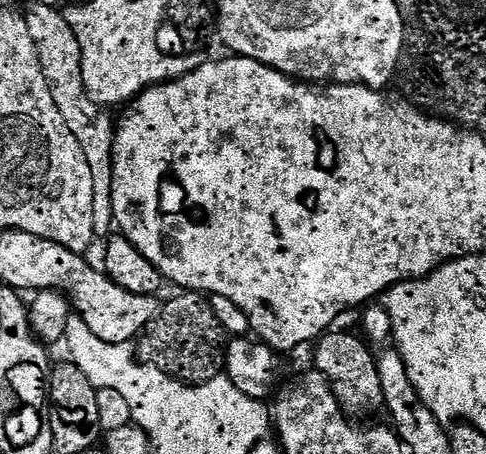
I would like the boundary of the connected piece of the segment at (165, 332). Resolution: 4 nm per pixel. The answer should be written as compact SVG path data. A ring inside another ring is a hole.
M182 290L170 301L163 303L158 313L148 322L148 326L137 337L137 355L147 365L159 368L174 380L183 384L205 384L215 379L217 368L224 364L224 331L221 322L210 308L210 300L205 295Z

